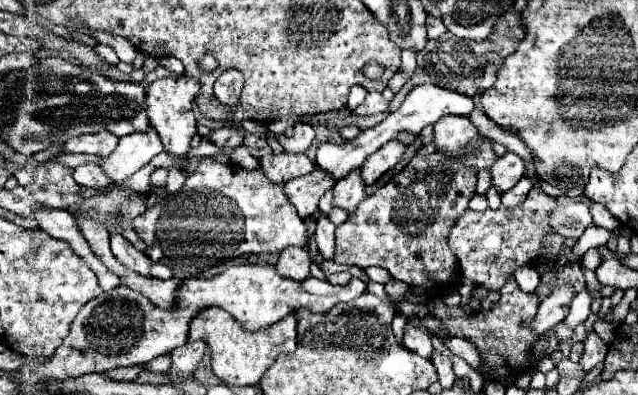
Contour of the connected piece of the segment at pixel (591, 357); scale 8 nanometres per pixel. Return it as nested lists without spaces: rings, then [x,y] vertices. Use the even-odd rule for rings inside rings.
[[[590,333],[584,341],[584,353],[580,357],[580,367],[584,373],[590,373],[600,361],[604,361],[608,353],[608,345],[598,337],[598,333]]]

